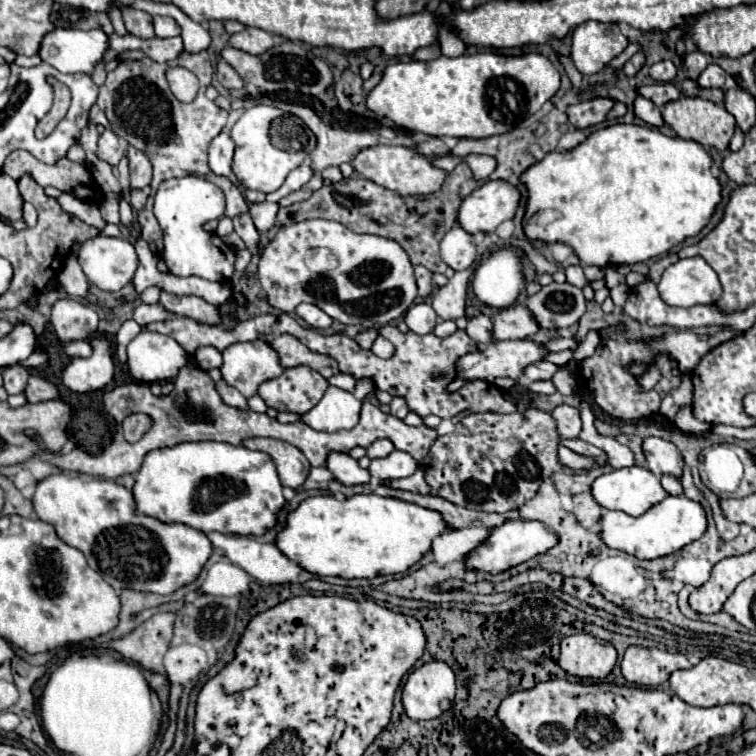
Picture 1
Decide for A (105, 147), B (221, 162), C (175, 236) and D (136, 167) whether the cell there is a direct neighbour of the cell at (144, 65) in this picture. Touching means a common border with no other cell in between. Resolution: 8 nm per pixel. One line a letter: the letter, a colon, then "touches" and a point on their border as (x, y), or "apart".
A: touches (116, 134)
B: touches (208, 150)
C: touches (180, 176)
D: touches (148, 159)

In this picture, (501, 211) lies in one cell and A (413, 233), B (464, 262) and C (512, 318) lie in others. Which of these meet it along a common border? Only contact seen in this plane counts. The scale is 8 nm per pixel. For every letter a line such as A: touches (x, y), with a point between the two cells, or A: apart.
A: touches (462, 201)
B: touches (464, 228)
C: apart

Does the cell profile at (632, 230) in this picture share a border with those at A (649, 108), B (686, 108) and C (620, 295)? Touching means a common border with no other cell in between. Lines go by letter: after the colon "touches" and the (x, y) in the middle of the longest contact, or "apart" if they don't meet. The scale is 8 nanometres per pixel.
A: touches (653, 126)
B: touches (692, 139)
C: apart

